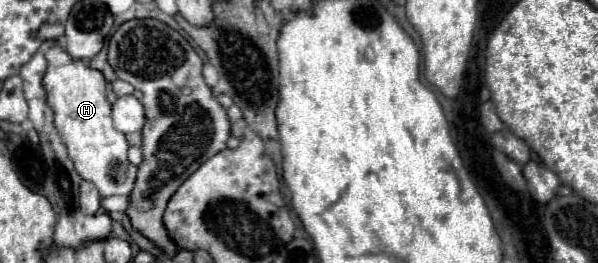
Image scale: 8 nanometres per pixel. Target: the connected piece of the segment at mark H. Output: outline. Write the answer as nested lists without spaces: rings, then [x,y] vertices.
[[[57,39],[51,41],[51,47],[45,57],[47,57],[47,73],[43,77],[43,85],[47,91],[47,101],[55,113],[57,131],[61,133],[61,139],[67,145],[69,157],[75,163],[77,173],[83,179],[95,183],[101,197],[129,195],[135,185],[137,167],[127,161],[129,157],[127,149],[141,148],[142,129],[133,133],[121,133],[113,127],[111,105],[107,101],[109,81],[99,69],[93,69],[85,61],[73,61],[73,57],[65,53],[65,49]]]

